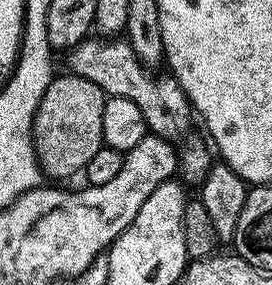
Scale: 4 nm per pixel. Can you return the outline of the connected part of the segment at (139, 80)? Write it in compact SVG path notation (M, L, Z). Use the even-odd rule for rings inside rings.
M88 36L71 49L66 58L71 65L68 66L70 73L85 80L93 80L93 84L97 84L97 88L101 88L110 97L133 100L133 104L141 108L141 116L145 116L145 124L150 133L159 134L168 140L180 140L186 136L191 118L193 122L193 111L186 92L179 87L174 76L154 78L151 75L154 73L141 60L137 60L133 48L126 40L100 40Z

